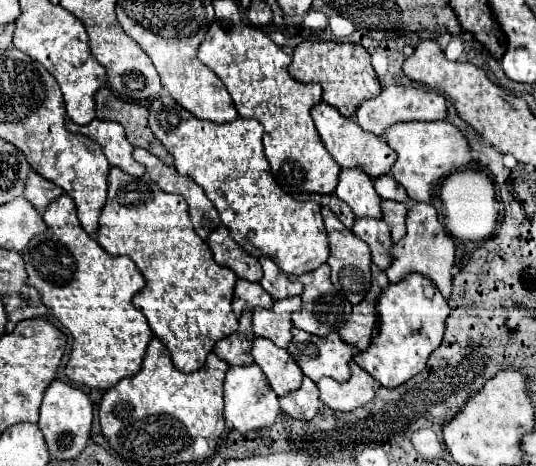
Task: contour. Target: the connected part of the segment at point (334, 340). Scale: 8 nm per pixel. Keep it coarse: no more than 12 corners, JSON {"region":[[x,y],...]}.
{"region":[[292,328],[288,350],[314,382],[350,378],[360,352],[338,332],[320,338]]}

